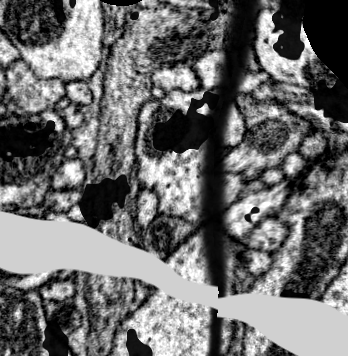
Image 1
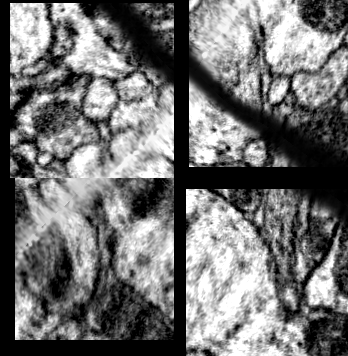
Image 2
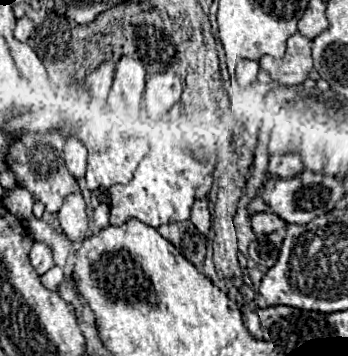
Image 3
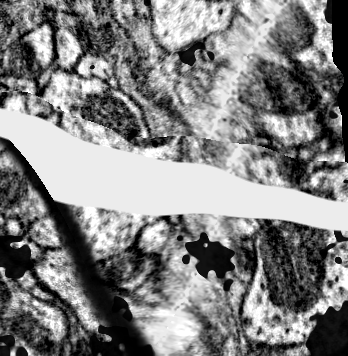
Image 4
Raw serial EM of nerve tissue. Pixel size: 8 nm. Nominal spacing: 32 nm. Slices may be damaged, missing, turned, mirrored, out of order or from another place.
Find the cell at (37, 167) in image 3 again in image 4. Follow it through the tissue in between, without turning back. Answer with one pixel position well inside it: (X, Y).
(6, 188)

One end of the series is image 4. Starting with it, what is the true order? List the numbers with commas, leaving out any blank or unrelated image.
4, 1, 2, 3

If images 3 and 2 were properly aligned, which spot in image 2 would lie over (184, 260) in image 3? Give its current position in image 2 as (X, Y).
(234, 206)

